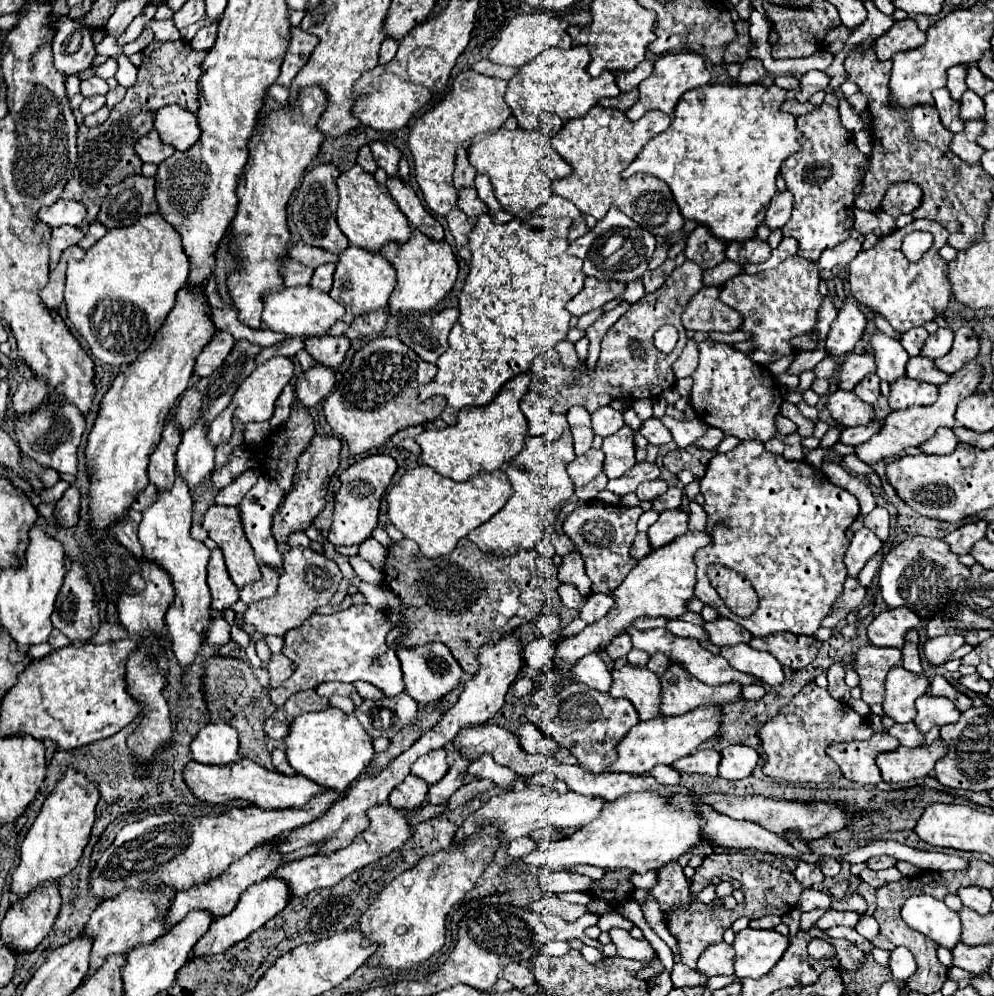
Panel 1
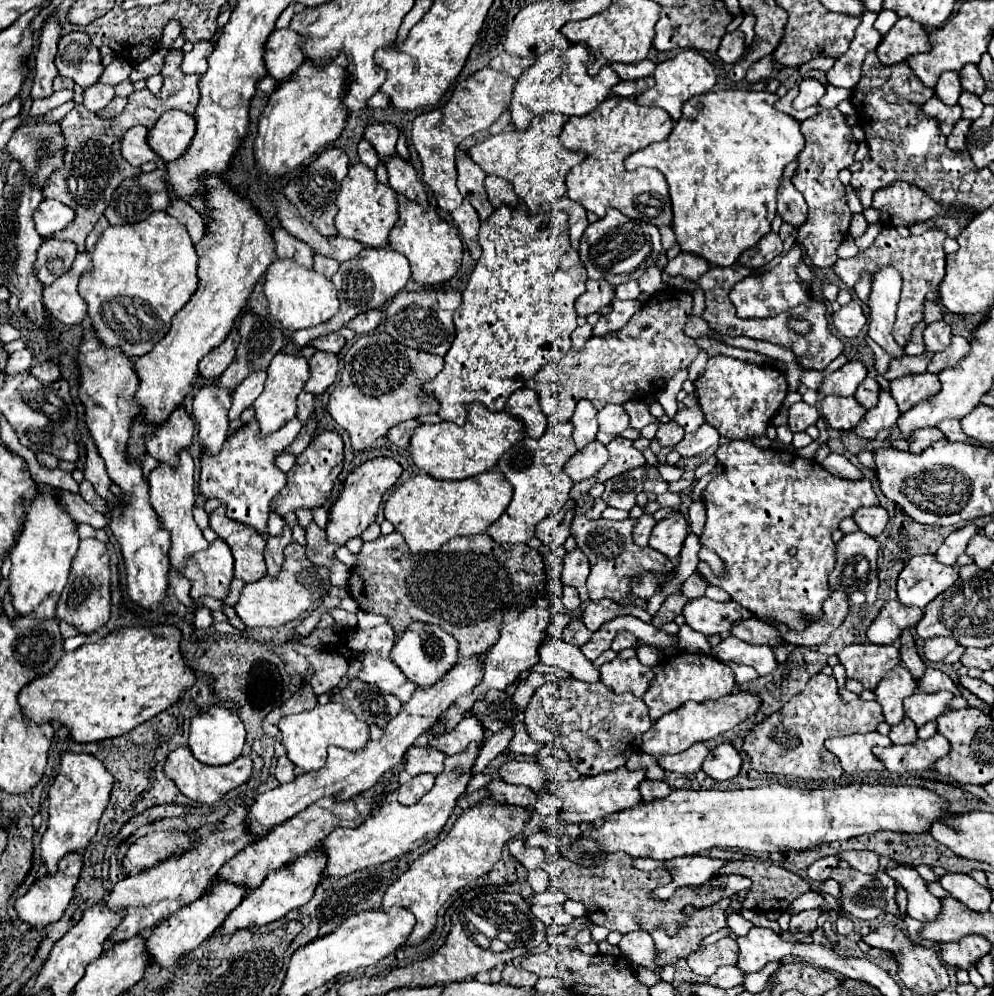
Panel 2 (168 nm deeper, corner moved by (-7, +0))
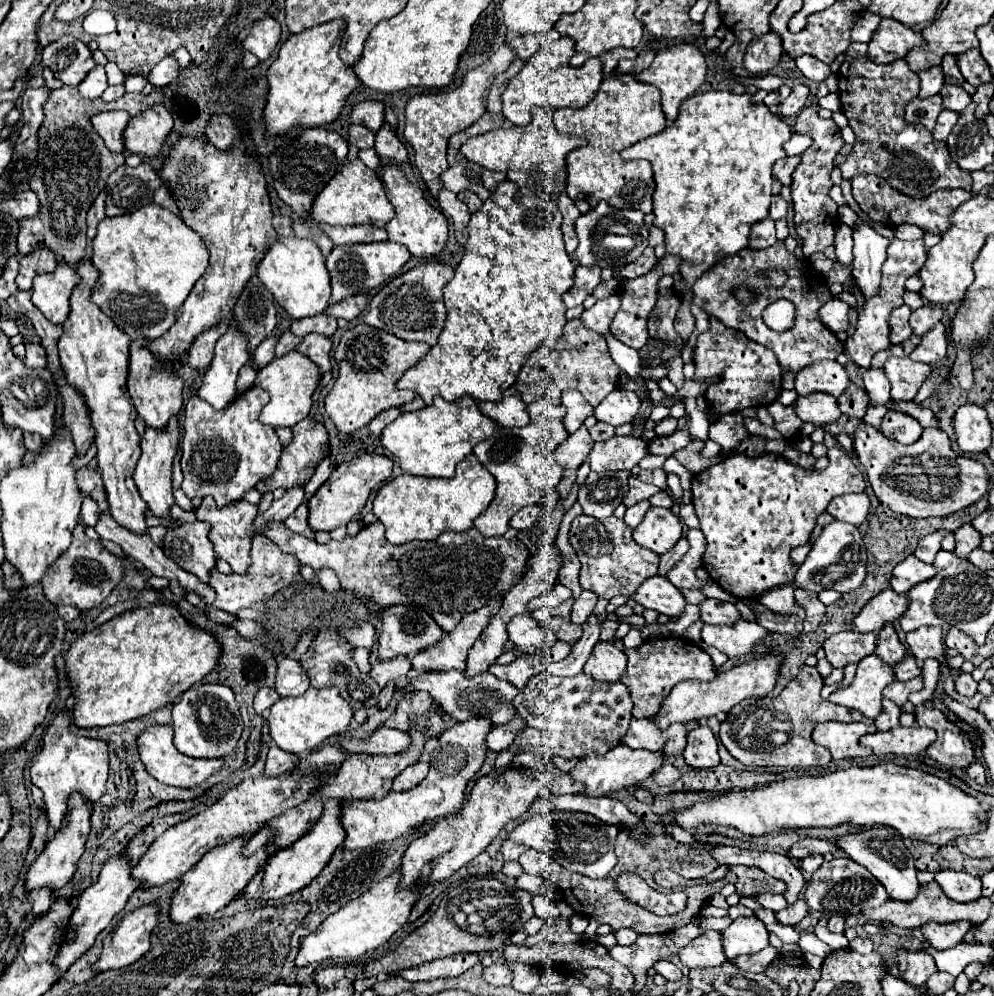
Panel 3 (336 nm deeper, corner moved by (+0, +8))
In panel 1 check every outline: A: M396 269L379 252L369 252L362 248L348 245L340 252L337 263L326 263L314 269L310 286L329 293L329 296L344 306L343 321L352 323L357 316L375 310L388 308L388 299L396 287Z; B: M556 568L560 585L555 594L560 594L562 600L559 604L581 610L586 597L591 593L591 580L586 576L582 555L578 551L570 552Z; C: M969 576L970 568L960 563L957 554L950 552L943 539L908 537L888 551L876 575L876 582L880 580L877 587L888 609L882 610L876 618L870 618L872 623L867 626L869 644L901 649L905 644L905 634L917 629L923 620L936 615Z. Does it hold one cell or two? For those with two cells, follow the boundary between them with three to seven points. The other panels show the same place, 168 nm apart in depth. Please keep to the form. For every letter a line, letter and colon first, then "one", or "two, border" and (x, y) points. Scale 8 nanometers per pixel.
A: two, border (335, 263), (332, 285), (329, 292)
B: two, border (560, 583), (571, 583), (585, 598)
C: two, border (888, 608), (909, 607), (922, 620)

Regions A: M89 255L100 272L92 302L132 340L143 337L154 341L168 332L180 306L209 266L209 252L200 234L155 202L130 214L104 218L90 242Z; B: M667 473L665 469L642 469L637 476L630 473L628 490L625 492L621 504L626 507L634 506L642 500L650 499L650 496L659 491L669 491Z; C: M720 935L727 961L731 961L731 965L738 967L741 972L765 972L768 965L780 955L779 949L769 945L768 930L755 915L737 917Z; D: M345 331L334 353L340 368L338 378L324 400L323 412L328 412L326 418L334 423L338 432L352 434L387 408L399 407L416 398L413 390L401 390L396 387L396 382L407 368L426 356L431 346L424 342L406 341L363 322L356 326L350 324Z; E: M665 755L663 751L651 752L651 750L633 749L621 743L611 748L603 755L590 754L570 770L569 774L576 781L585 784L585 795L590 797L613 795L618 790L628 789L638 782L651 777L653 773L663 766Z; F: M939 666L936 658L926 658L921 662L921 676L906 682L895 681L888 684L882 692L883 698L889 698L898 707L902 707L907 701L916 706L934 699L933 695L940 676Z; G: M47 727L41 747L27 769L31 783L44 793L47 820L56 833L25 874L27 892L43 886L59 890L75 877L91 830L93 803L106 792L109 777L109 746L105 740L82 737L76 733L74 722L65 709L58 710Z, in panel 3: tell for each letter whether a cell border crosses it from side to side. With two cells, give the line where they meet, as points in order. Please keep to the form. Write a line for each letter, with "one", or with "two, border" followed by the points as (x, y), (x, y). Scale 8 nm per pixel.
A: one
B: two, border (636, 477), (651, 483), (659, 490)
C: two, border (768, 945), (753, 953), (738, 955), (731, 961)
D: one
E: one
F: two, border (921, 676), (923, 686), (918, 691), (913, 692), (908, 697), (908, 700)
G: two, border (92, 803), (81, 793), (75, 791), (67, 799), (66, 810), (57, 831)

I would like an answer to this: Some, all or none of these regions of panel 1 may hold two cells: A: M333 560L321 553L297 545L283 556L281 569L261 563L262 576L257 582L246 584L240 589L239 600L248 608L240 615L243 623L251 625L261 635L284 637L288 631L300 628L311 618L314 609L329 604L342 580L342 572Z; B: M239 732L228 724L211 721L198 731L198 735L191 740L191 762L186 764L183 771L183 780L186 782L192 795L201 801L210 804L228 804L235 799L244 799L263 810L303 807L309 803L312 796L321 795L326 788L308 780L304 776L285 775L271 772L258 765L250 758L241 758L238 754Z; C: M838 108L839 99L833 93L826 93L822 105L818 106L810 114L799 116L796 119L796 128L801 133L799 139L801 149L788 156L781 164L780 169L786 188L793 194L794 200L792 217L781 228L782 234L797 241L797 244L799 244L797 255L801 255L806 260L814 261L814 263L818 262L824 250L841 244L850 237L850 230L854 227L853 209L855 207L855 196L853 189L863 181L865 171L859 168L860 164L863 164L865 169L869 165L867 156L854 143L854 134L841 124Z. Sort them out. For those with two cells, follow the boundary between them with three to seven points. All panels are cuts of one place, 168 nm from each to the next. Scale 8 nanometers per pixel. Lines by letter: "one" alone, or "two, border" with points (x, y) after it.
A: two, border (281, 569), (275, 593), (267, 598), (247, 603)
B: two, border (239, 759), (223, 765), (205, 764), (192, 760)
C: one

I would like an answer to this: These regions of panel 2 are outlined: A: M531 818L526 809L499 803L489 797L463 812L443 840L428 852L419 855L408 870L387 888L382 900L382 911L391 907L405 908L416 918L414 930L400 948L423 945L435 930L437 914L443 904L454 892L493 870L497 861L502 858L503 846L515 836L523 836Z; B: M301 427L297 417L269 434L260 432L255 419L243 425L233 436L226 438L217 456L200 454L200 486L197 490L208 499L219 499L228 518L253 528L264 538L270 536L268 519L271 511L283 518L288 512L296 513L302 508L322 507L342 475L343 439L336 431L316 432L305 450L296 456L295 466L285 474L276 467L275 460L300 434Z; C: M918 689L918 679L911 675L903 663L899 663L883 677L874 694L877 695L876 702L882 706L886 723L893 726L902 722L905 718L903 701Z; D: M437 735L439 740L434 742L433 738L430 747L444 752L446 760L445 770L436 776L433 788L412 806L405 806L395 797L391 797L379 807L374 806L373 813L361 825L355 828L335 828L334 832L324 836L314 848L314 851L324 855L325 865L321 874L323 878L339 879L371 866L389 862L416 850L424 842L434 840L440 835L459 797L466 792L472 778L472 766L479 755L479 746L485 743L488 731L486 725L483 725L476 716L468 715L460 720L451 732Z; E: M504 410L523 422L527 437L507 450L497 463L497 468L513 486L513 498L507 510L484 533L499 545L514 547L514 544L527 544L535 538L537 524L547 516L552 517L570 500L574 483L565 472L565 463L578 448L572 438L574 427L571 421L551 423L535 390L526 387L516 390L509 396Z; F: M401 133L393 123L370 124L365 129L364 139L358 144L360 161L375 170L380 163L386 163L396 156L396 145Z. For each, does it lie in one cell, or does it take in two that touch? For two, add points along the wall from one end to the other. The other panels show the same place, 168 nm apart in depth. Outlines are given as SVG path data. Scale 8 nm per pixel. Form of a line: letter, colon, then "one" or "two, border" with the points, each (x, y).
A: one
B: two, border (286, 474), (286, 485), (271, 501), (272, 510)
C: one
D: two, border (478, 746), (473, 744), (460, 754), (446, 756)
E: two, border (550, 422), (544, 434), (540, 437), (527, 436)
F: two, border (363, 139), (376, 152), (380, 162)

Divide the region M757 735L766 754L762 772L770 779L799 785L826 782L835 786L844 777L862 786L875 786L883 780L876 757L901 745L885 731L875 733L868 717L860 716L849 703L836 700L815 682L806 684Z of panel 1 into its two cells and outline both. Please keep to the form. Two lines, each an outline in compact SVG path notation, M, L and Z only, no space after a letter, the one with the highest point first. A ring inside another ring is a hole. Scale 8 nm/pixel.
M810 682L758 730L757 735L766 754L761 769L770 779L785 780L791 784L815 782L820 785L826 782L835 786L843 775L838 764L828 756L828 745L868 740L874 733L868 717L860 716L849 703L833 698L827 688L820 688L815 682Z
M882 731L868 740L836 742L828 745L827 754L838 764L844 778L862 786L875 786L883 780L876 757L900 746L900 742Z

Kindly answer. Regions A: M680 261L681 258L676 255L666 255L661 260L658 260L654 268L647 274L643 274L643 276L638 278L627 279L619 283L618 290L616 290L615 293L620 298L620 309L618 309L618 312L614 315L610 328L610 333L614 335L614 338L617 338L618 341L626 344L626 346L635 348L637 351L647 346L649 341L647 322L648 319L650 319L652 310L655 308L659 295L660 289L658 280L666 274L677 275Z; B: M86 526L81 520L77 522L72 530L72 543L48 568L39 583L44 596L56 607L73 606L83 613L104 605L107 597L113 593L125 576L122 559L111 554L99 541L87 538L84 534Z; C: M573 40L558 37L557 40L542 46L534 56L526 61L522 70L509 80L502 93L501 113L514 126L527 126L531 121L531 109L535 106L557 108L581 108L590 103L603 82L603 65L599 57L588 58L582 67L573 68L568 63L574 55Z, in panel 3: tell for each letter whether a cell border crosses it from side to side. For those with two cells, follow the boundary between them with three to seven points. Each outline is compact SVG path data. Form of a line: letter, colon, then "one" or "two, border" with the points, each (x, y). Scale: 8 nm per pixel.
A: one
B: one
C: one

